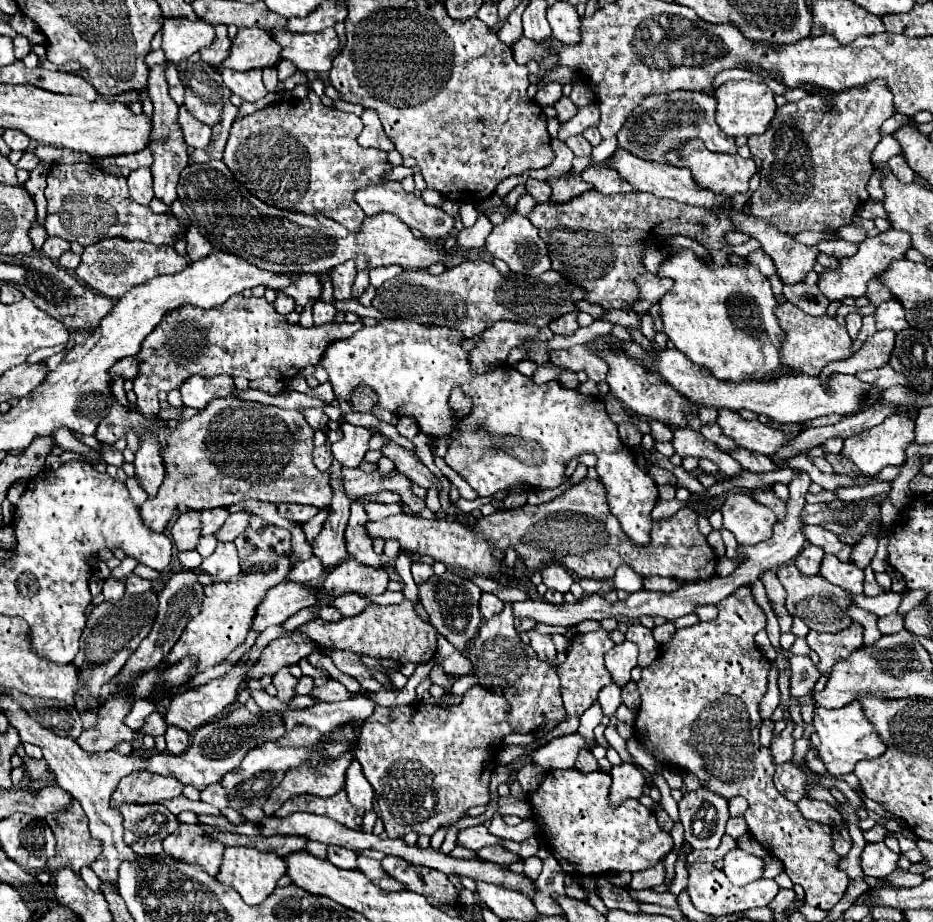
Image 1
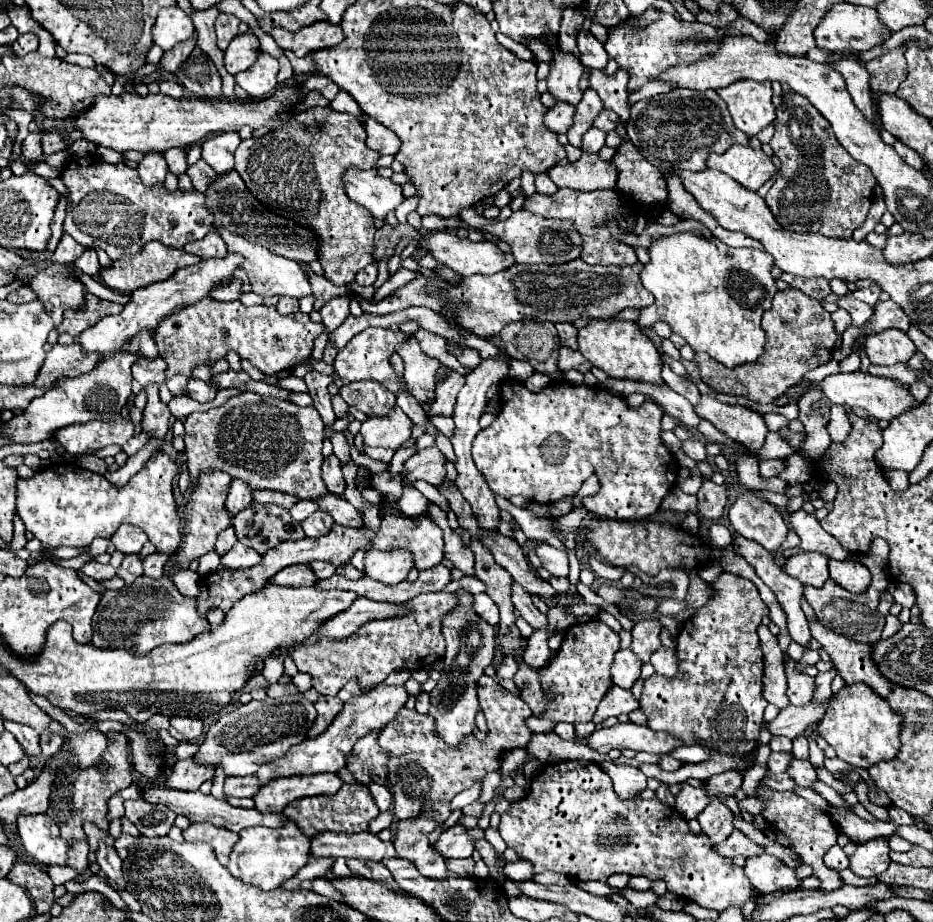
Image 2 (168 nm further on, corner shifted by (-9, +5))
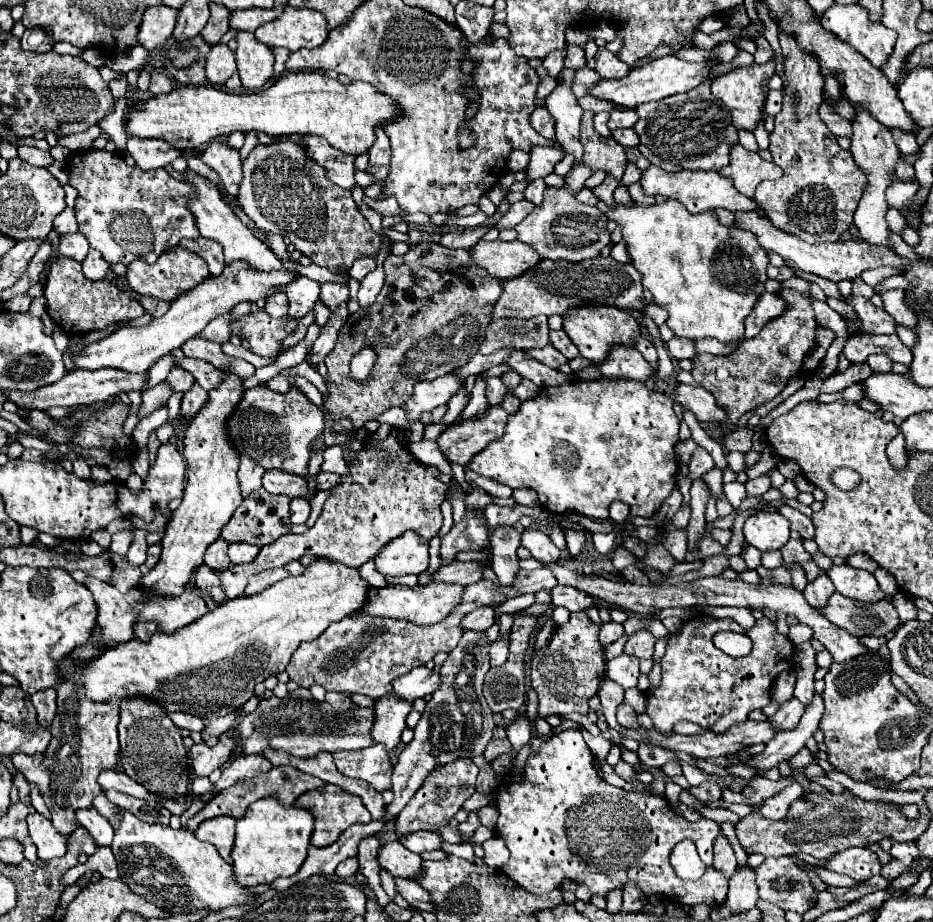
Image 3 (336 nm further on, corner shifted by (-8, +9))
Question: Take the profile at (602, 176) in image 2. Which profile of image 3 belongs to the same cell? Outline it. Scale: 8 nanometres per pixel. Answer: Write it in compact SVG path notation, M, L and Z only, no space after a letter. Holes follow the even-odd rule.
M584 112L582 126L580 126L580 134L586 134L584 138L580 138L580 142L584 146L582 164L588 166L592 172L602 170L618 182L628 164L624 148L620 144L616 144L614 138L598 136L592 126L592 118L594 118L592 112Z

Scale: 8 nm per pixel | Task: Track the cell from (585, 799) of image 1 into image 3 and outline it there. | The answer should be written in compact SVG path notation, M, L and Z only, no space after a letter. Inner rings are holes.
M574 728L558 732L550 742L544 742L540 752L528 758L520 782L502 782L496 790L496 808L500 812L496 832L504 838L510 860L502 866L502 872L512 878L518 886L532 894L548 894L560 888L562 880L574 880L586 884L592 894L606 896L614 888L624 888L628 880L634 880L646 896L664 894L672 902L686 906L722 906L728 892L728 878L724 872L712 866L712 844L716 834L720 834L720 824L708 818L698 822L688 822L684 816L672 810L666 798L652 796L646 792L626 792L610 786L596 772L596 760L586 746L582 734ZM680 840L692 840L700 852L706 872L698 880L680 880L670 866L670 852Z

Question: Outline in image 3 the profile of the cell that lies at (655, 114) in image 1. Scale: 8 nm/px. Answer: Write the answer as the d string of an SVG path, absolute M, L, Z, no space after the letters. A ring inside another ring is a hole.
M710 84L696 86L690 92L674 94L674 96L658 100L658 102L640 104L634 110L638 114L638 122L632 128L634 128L634 132L640 138L640 146L646 146L658 158L676 162L678 166L688 168L688 170L718 170L718 168L726 166L728 164L728 156L730 156L730 148L734 144L738 144L738 130L732 124L730 110L720 98L716 98L710 92Z

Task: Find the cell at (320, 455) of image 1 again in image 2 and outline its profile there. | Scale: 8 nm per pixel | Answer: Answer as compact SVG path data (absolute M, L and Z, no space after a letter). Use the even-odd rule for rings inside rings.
M329 456L325 462L323 462L323 468L321 468L321 478L327 486L327 490L331 494L337 494L337 496L343 496L345 492L345 480L343 480L343 474L341 474L341 462L337 456Z

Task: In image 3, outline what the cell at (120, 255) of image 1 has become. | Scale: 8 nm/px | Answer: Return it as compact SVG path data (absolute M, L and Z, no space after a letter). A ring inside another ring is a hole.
M174 246L174 248L166 250L154 264L148 264L146 260L136 260L136 262L128 264L128 270L126 270L126 280L136 294L156 296L160 300L174 300L180 292L194 288L196 284L204 282L208 276L210 276L210 272L208 272L206 262L198 254L194 254L182 246Z

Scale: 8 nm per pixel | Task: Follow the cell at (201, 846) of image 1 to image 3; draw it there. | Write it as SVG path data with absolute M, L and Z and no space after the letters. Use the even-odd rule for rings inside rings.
M216 816L210 820L204 820L198 830L194 832L194 836L198 840L210 842L216 846L216 850L220 852L220 856L226 862L232 862L230 858L230 850L234 844L234 828L236 828L236 820L230 816Z

